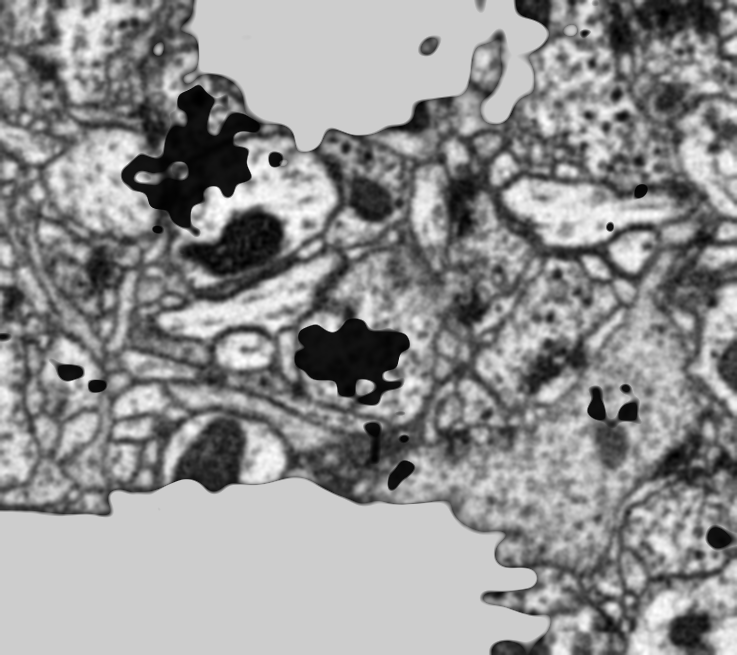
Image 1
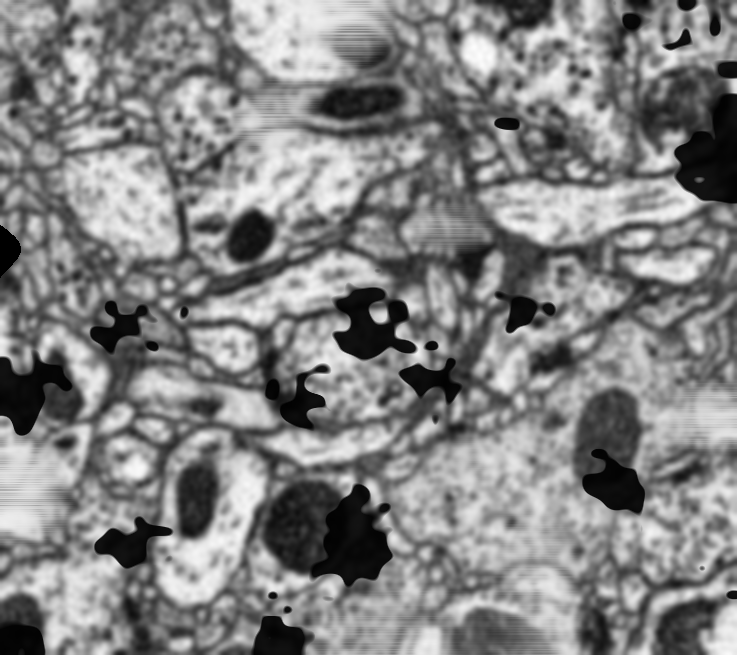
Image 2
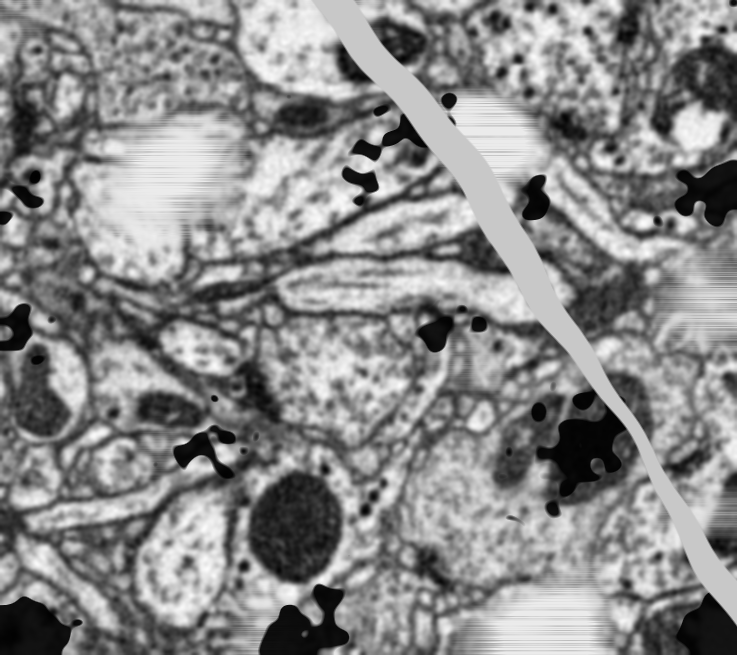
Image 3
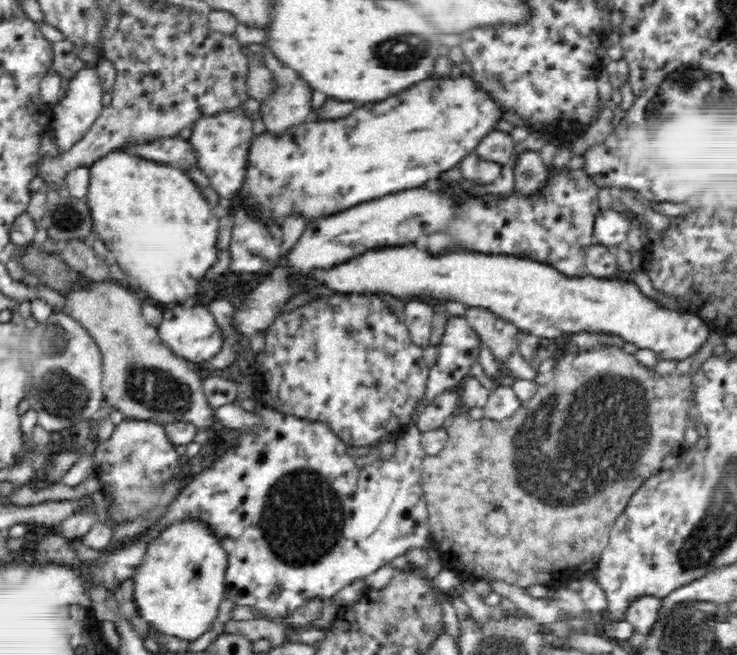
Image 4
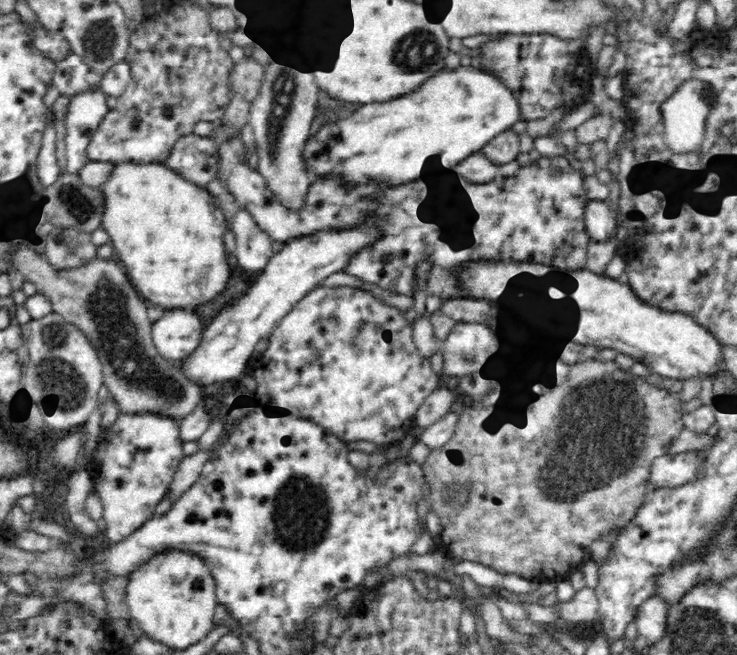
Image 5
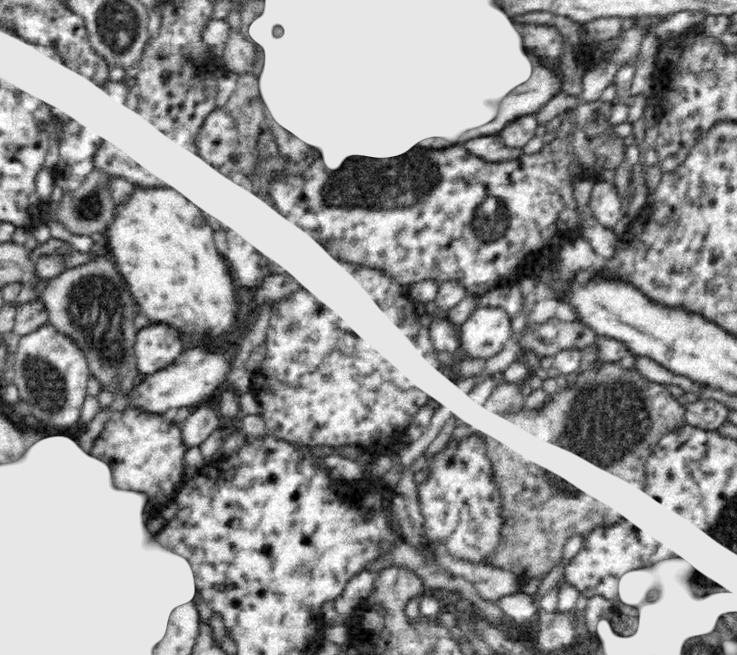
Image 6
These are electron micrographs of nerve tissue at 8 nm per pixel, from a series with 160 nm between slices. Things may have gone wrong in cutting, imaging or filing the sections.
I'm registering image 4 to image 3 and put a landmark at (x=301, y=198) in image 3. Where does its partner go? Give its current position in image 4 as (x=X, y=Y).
(x=320, y=185)

